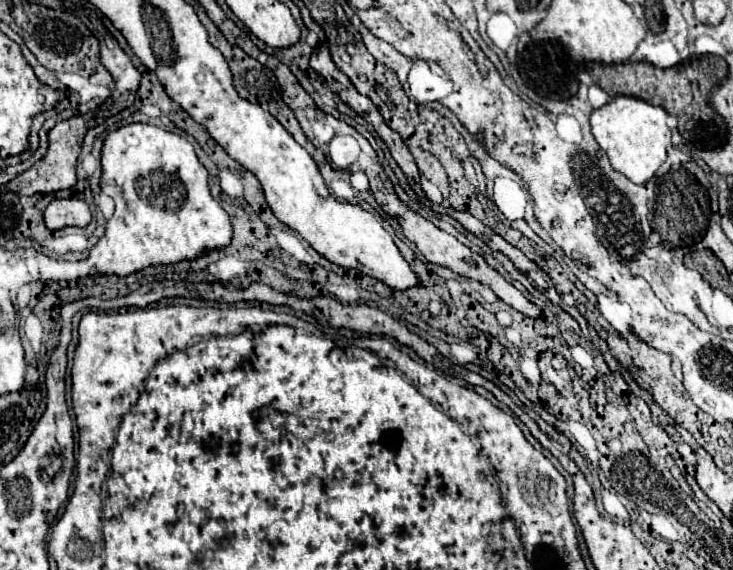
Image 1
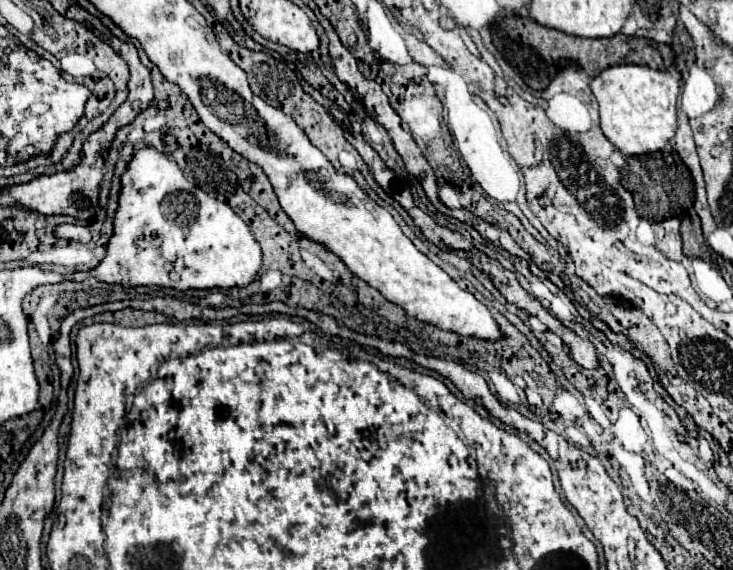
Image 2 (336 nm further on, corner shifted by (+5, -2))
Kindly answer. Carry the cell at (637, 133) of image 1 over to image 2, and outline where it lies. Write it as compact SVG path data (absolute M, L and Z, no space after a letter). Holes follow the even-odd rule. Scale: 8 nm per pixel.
M616 65L604 69L590 83L600 105L600 127L606 139L624 157L638 157L662 151L676 131L676 99L680 81L672 71L654 71L642 65Z

